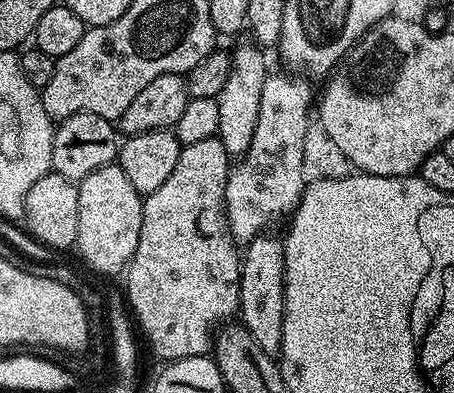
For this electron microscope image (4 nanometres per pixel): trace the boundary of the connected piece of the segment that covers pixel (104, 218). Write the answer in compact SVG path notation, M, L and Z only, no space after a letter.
M118 163L85 175L85 179L78 182L78 187L77 250L89 268L99 273L122 274L137 251L137 239L141 239L143 197L133 187L133 183L129 183Z

